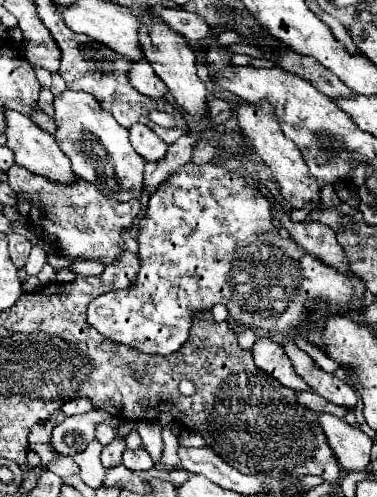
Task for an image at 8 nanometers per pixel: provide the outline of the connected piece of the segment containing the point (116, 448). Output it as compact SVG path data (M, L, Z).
M116 437L110 445L102 449L102 465L106 469L112 469L122 463L122 453L124 453L124 437Z

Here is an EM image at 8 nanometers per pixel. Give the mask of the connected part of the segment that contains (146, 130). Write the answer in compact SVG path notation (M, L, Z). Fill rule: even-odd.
M132 125L130 141L136 153L144 157L144 161L160 161L162 157L166 157L168 145L148 125Z

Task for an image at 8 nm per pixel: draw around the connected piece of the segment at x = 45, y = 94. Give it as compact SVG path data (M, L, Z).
M42 89L38 105L40 105L40 109L42 109L50 119L54 119L54 95L52 95L48 89Z

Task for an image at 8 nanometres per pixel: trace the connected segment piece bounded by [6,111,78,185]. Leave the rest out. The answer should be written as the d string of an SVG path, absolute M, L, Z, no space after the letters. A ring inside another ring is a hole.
M6 111L6 137L8 137L6 145L16 155L16 163L20 167L26 167L30 173L42 175L48 181L64 183L64 185L72 185L78 179L78 175L72 171L72 163L70 163L68 155L58 147L56 139L52 135L48 135L46 131L42 131L30 117L16 113L16 111Z

